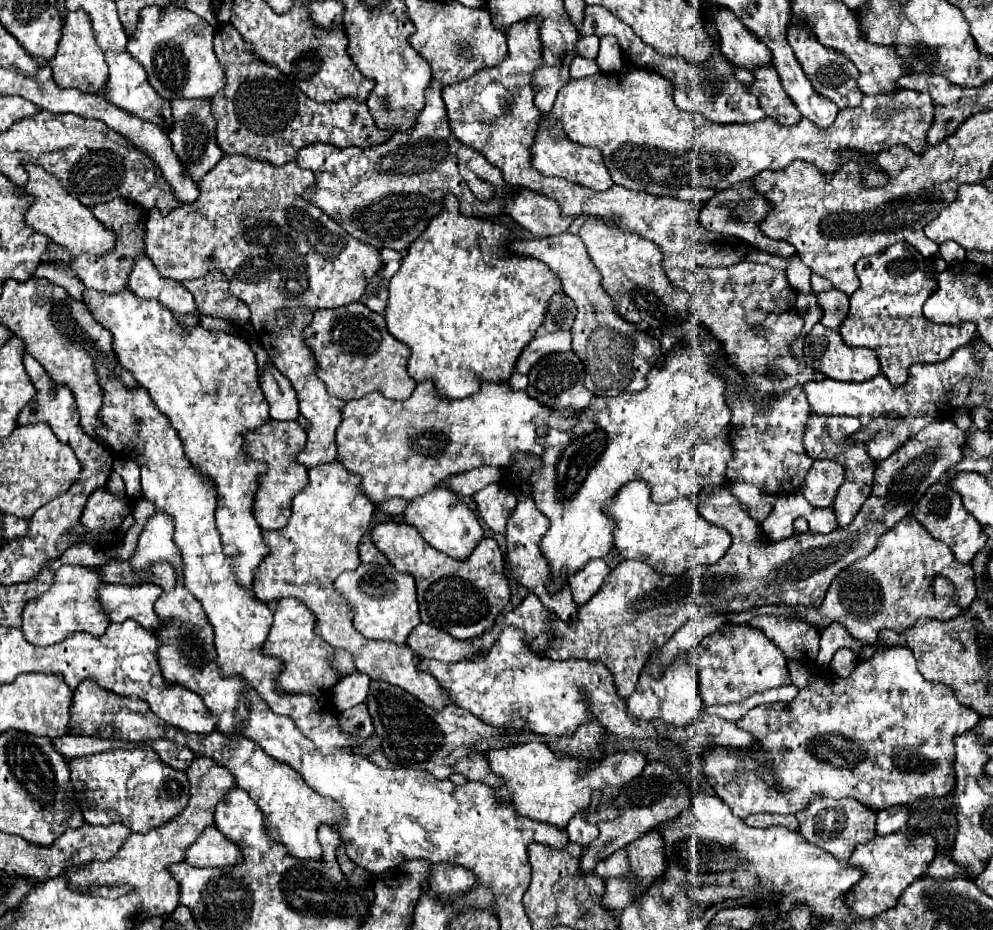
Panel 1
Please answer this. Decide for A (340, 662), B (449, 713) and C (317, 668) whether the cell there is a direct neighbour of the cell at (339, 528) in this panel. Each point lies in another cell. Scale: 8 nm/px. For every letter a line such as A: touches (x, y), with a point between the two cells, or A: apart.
A: touches (349, 655)
B: touches (412, 695)
C: touches (312, 614)

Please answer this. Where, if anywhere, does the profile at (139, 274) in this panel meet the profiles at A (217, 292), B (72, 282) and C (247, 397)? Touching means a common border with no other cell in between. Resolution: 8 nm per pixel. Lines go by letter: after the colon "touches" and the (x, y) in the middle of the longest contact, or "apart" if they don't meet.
A: touches (193, 298)
B: apart
C: touches (152, 298)

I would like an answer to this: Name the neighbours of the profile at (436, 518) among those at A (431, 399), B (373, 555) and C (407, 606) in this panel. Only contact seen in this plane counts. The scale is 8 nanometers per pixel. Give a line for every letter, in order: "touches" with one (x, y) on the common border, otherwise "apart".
A: touches (423, 494)
B: apart
C: apart

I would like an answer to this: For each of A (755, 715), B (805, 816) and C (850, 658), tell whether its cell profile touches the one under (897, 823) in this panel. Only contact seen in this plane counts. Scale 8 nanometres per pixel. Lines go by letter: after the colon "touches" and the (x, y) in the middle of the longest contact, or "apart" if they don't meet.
A: touches (891, 806)
B: touches (875, 823)
C: apart

